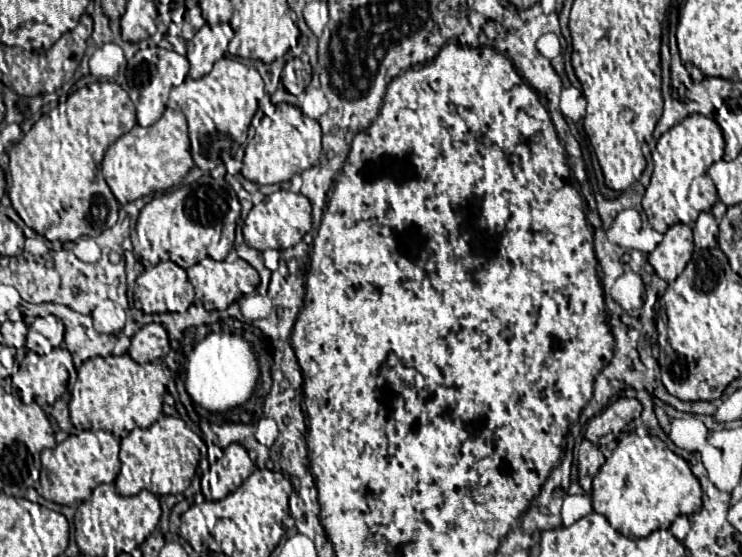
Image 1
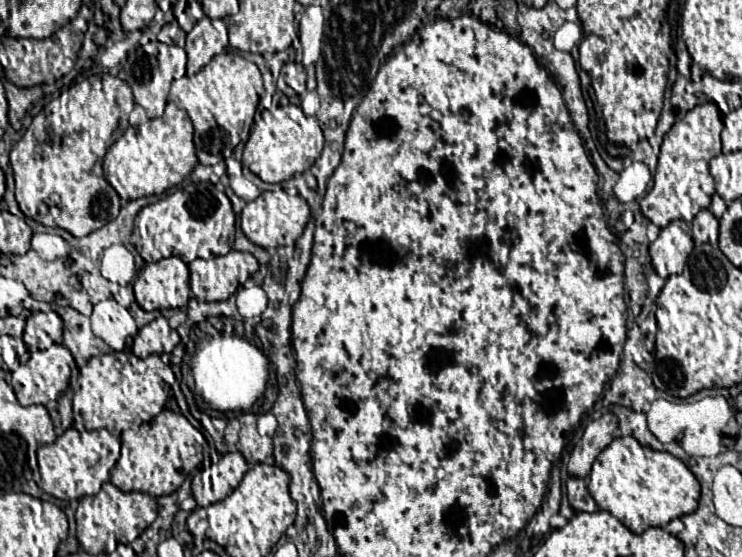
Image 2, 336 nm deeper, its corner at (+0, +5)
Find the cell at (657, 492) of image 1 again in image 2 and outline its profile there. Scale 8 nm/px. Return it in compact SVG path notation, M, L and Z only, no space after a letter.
M635 437L613 439L593 463L587 483L599 509L615 515L633 533L643 533L649 527L665 527L671 519L693 513L701 493L699 481L683 461L667 451L643 447Z

